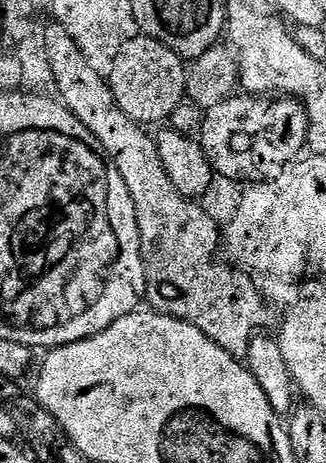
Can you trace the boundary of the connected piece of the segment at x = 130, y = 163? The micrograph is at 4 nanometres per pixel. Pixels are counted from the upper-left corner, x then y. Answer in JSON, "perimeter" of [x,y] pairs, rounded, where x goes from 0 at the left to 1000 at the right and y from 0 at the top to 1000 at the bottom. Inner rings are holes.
{"perimeter":[[[147,99],[135,112],[160,149],[163,186],[181,192],[178,210],[193,227],[298,294],[304,313],[331,333],[350,365],[383,389],[417,441],[420,484],[429,488],[429,536],[439,540],[442,575],[451,581],[448,650],[466,652],[472,667],[494,678],[518,678],[558,695],[592,700],[629,717],[678,752],[690,752],[724,769],[755,767],[770,732],[798,711],[801,683],[825,670],[794,637],[798,620],[761,598],[721,600],[721,592],[696,592],[696,583],[672,583],[660,566],[647,566],[647,549],[660,549],[660,479],[623,454],[607,434],[574,428],[543,406],[531,406],[531,389],[518,389],[518,371],[506,371],[506,354],[494,354],[488,309],[472,296],[448,289],[442,274],[383,246],[347,199],[340,179],[325,166],[304,162],[282,127],[258,114],[252,102]]]}

